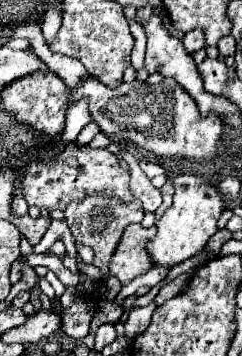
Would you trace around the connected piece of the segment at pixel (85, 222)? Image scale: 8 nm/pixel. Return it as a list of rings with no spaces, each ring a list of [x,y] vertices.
[[[86,197],[86,201],[72,201],[64,209],[64,215],[66,215],[66,221],[70,225],[70,231],[76,242],[93,249],[95,254],[93,265],[104,271],[102,280],[105,280],[110,276],[108,263],[121,239],[124,227],[128,227],[132,223],[140,223],[144,217],[144,211],[142,211],[142,205],[138,205],[138,201],[120,205],[118,201],[110,201],[106,197]]]

